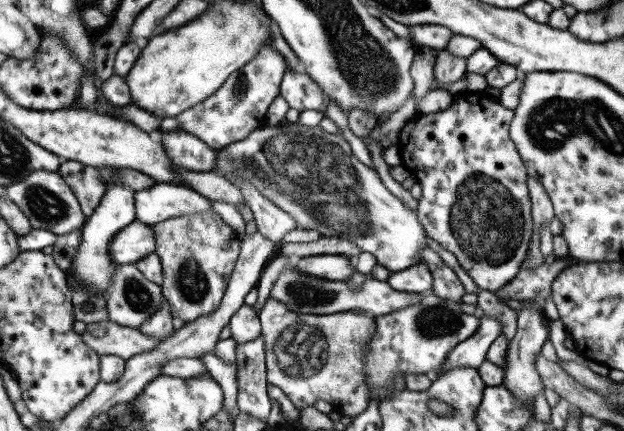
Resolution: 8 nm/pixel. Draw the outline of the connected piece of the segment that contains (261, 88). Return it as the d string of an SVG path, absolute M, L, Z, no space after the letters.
M270 44L261 45L257 56L253 55L249 62L234 70L217 91L199 104L183 110L173 119L177 119L181 130L192 134L208 148L219 150L228 146L229 142L245 138L251 130L265 125L267 106L279 95L280 82L286 70L285 59L281 53Z

